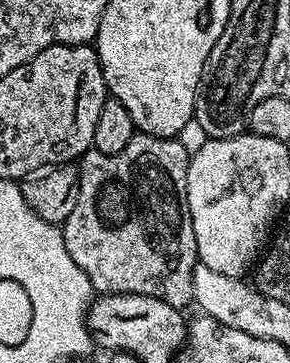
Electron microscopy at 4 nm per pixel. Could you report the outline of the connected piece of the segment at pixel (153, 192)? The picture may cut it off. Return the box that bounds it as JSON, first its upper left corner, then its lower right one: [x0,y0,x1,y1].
[61,133,199,310]

